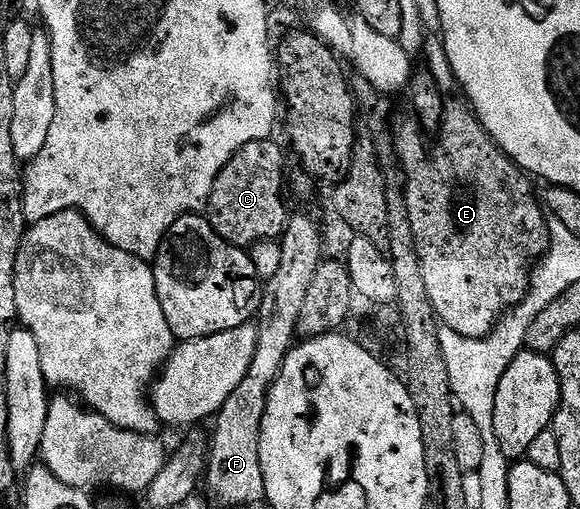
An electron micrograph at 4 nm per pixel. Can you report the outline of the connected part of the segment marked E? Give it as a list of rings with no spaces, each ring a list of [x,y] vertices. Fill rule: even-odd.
[[[448,102],[446,104],[443,121],[437,132],[437,138],[439,140],[436,141],[435,148],[432,151],[427,148],[427,143],[423,140],[425,135],[418,122],[410,122],[400,125],[399,135],[397,131],[393,142],[398,162],[401,164],[401,167],[403,163],[403,171],[407,174],[407,187],[405,186],[405,190],[403,191],[403,199],[407,203],[407,217],[413,231],[413,241],[415,242],[417,257],[421,263],[421,278],[425,281],[425,290],[429,293],[429,301],[433,303],[433,309],[440,324],[453,329],[453,333],[461,333],[461,337],[480,339],[488,335],[498,325],[500,319],[527,295],[527,288],[531,286],[533,264],[542,259],[543,254],[547,251],[548,216],[545,214],[540,200],[536,198],[534,189],[531,188],[532,180],[491,140],[489,133],[479,124],[478,117],[475,116],[475,112],[471,110],[466,102]]]

